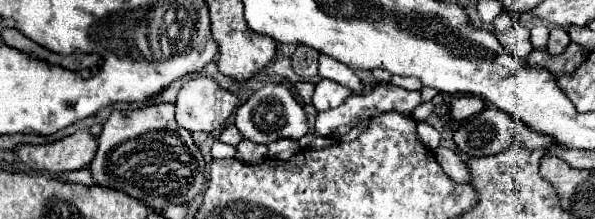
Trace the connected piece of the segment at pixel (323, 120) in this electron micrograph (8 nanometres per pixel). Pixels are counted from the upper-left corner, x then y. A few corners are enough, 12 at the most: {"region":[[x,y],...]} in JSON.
{"region":[[363,83],[339,107],[317,115],[317,135],[347,133],[385,111],[411,115],[421,91]]}

